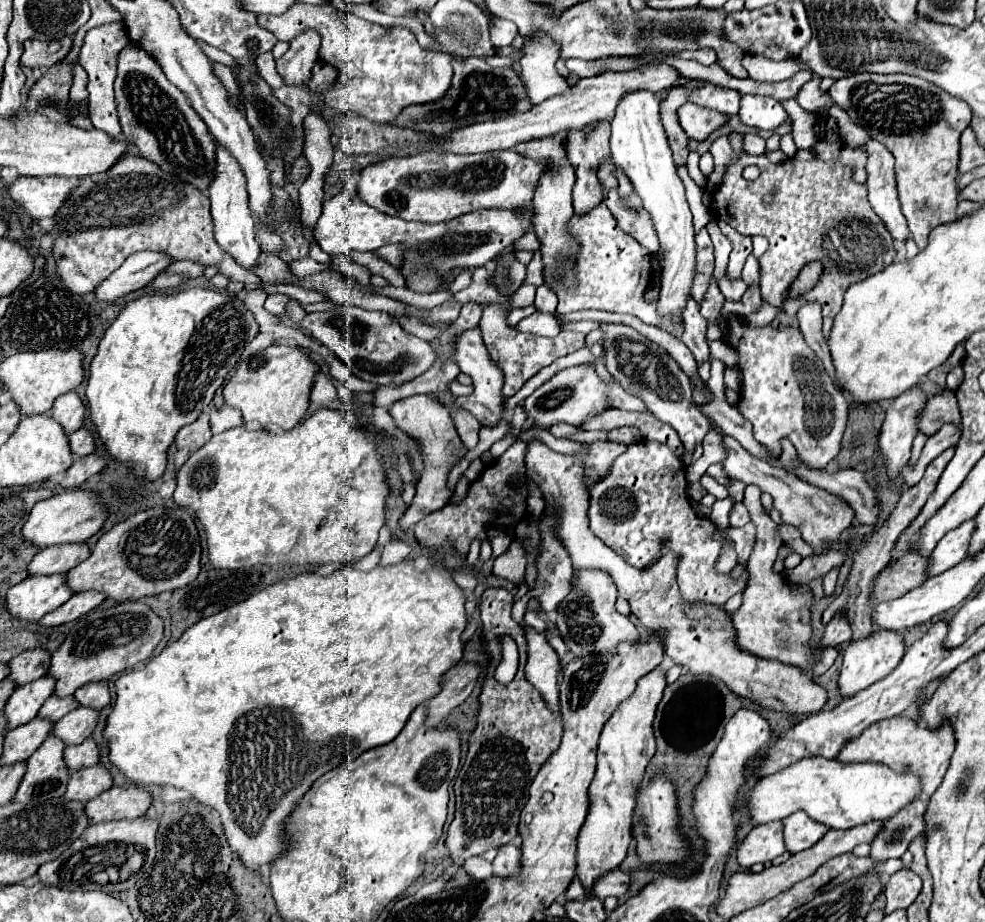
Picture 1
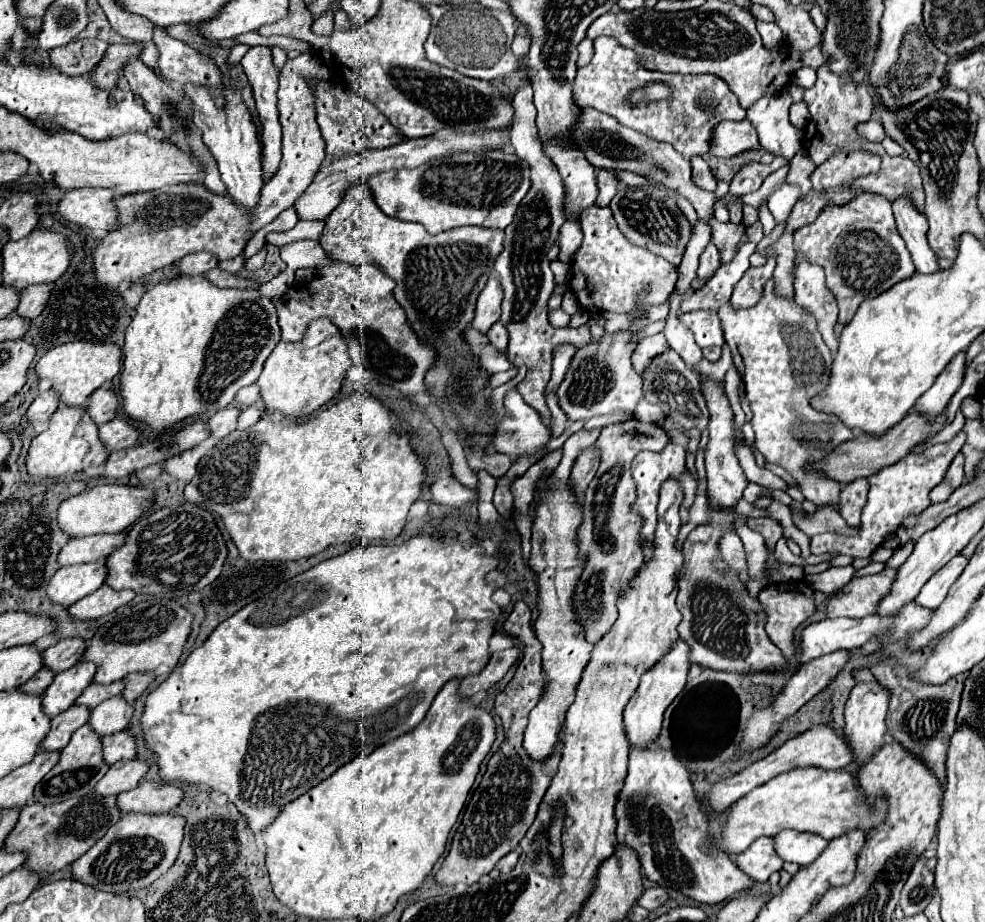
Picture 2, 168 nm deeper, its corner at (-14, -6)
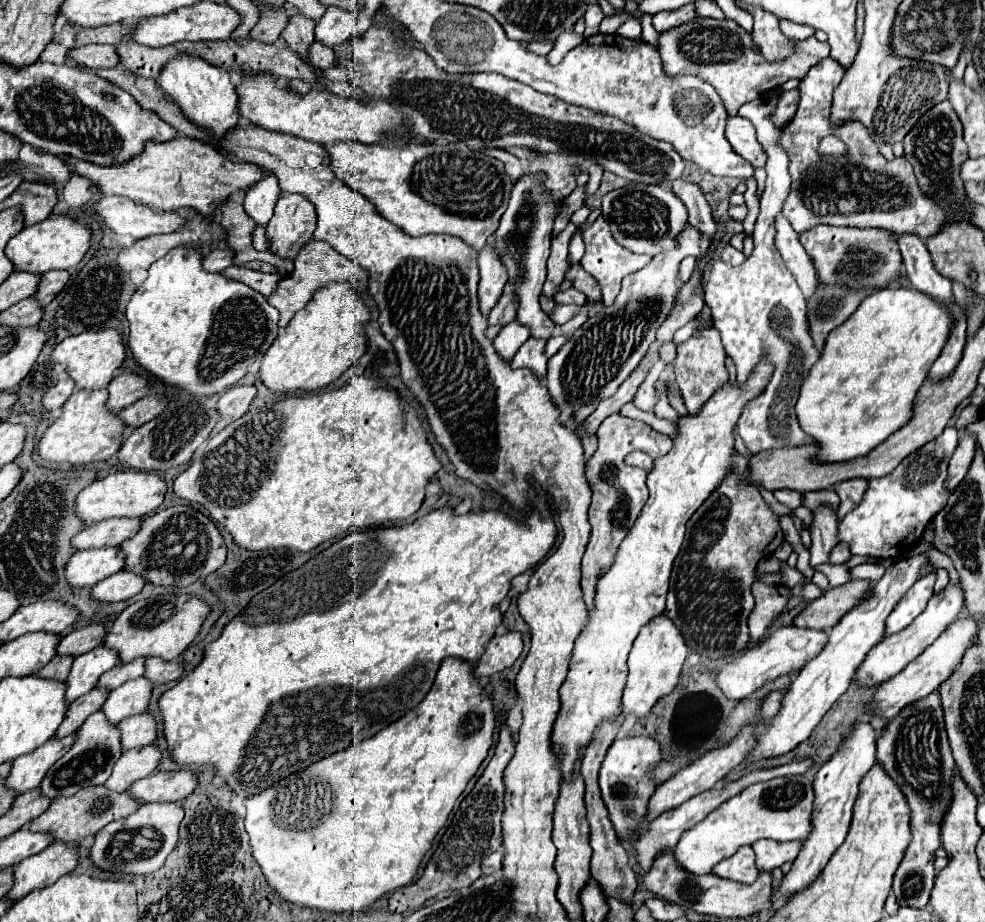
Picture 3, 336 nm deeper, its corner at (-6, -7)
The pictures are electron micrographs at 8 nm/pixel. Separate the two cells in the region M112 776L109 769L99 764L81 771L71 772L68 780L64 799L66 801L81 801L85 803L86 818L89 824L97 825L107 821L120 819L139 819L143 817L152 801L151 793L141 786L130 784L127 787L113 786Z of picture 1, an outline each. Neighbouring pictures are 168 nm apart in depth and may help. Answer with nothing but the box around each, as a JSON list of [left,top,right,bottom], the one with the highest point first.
[[64,764,113,804],[85,786,151,825]]

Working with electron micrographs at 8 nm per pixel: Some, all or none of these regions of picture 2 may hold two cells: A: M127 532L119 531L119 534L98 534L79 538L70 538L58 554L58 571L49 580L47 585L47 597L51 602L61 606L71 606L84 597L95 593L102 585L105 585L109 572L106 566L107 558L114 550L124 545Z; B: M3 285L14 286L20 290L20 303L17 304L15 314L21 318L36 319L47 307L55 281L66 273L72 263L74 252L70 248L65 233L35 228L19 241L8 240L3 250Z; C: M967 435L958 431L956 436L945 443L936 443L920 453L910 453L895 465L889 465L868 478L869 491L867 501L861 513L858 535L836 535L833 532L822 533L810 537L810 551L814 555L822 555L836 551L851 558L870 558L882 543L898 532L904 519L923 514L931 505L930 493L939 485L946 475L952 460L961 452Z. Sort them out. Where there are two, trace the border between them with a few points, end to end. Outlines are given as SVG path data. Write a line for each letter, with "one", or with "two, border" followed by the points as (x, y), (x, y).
A: two, border (106, 558), (103, 557), (89, 562), (78, 562), (61, 566)
B: two, border (54, 283), (34, 283), (20, 291)
C: one

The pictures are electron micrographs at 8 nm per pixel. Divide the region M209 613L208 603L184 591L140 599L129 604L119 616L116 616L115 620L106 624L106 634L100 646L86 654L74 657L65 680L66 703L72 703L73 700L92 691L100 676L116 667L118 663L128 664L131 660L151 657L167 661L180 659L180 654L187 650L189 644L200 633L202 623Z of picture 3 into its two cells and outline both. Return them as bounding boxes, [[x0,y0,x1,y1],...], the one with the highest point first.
[[101,591,209,664],[64,645,118,703]]

